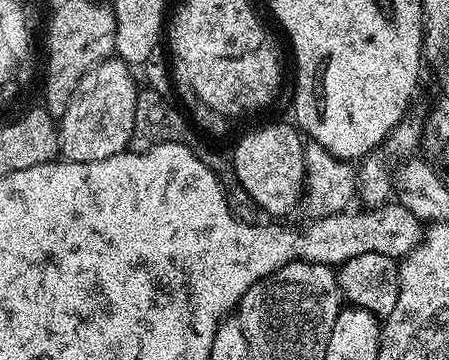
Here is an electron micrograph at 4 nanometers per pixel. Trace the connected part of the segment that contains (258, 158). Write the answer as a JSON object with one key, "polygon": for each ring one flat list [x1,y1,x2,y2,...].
{"polygon":[[294,124,288,125,263,125,252,133,247,133,235,145,233,164,235,174,253,195,264,214,272,213,272,218,279,219,282,213,287,213,291,208,300,204,303,196,303,186,306,182,305,159,303,158,304,138]]}

